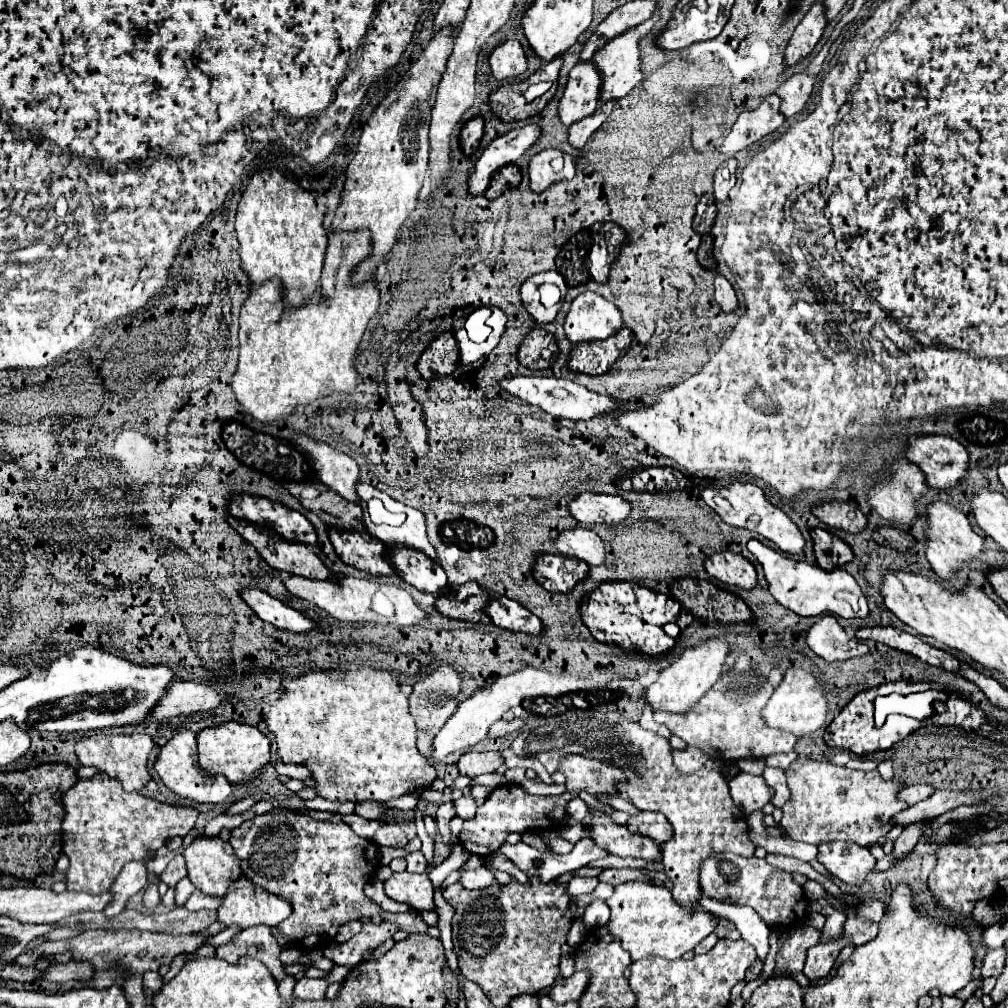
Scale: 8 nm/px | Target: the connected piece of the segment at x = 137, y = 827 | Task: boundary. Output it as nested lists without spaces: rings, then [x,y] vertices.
[[[94,774],[92,778],[78,780],[62,798],[66,816],[62,820],[62,852],[70,858],[70,868],[66,872],[68,878],[68,890],[74,892],[88,892],[88,894],[100,894],[106,892],[124,864],[132,860],[150,860],[156,856],[156,850],[166,844],[166,840],[174,836],[186,836],[198,818],[198,810],[190,806],[172,806],[164,804],[152,798],[146,798],[138,792],[124,792],[122,784],[108,774]]]

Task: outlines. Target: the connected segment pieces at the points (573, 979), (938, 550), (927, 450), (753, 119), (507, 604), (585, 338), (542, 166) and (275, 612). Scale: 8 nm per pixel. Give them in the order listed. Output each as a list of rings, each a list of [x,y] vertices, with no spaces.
[[[578,970],[574,972],[570,978],[562,978],[558,980],[550,990],[548,994],[552,996],[552,1000],[556,1000],[558,1004],[564,1004],[568,1000],[578,1000],[586,986],[588,986],[588,980],[590,980],[590,974],[586,970]]]
[[[932,502],[926,508],[926,560],[932,564],[932,570],[942,578],[942,580],[950,580],[962,564],[966,564],[968,560],[978,556],[978,550],[984,546],[984,540],[974,534],[974,530],[970,528],[970,522],[966,518],[966,514],[962,514],[958,508],[954,508],[948,502]]]
[[[912,436],[904,446],[904,456],[924,472],[930,488],[954,488],[968,472],[968,450],[950,436]]]
[[[772,94],[756,110],[742,112],[738,116],[736,124],[732,126],[730,134],[726,136],[722,150],[728,154],[736,154],[736,152],[752,146],[766,134],[778,130],[784,122],[784,116],[780,114],[778,106],[780,106],[780,98]]]
[[[490,596],[484,612],[490,620],[506,630],[524,632],[524,634],[542,634],[542,622],[520,602],[506,596]]]
[[[594,292],[578,294],[566,314],[564,332],[572,344],[604,340],[622,328],[622,316],[612,302]]]
[[[542,150],[536,156],[532,156],[528,164],[528,176],[530,176],[530,188],[534,192],[546,190],[552,182],[558,180],[570,180],[576,174],[576,166],[572,156],[562,154],[560,150]]]
[[[242,588],[240,596],[254,610],[254,614],[260,616],[260,620],[270,622],[276,628],[290,632],[312,632],[318,628],[306,614],[282,604],[260,588]]]

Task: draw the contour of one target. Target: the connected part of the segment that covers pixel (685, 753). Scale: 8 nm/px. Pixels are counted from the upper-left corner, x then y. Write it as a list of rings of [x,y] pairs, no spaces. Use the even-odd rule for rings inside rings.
[[[686,746],[684,750],[674,750],[674,764],[680,772],[686,772],[686,774],[702,768],[708,758],[710,756],[704,750],[694,748],[694,746]]]

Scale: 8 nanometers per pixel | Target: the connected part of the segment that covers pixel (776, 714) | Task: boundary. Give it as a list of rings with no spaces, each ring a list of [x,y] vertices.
[[[788,668],[782,682],[774,690],[772,698],[768,700],[762,716],[764,716],[768,726],[786,730],[786,732],[796,734],[796,736],[806,736],[806,734],[812,734],[826,724],[828,700],[824,696],[820,682],[814,678],[812,672],[800,670],[800,668]]]

